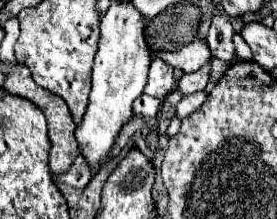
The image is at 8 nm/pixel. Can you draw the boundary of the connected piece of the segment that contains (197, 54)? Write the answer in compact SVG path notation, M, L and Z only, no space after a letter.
M198 36L188 46L184 46L182 50L176 50L176 52L156 52L156 50L152 50L152 56L158 56L164 62L168 62L174 68L180 68L184 72L200 70L212 58L208 42L202 40L202 38L198 38Z

